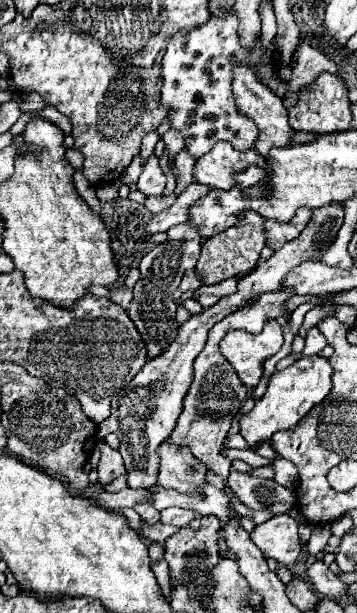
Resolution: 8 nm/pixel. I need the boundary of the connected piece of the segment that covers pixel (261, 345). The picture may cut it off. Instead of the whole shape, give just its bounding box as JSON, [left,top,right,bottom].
[220,320,282,388]

